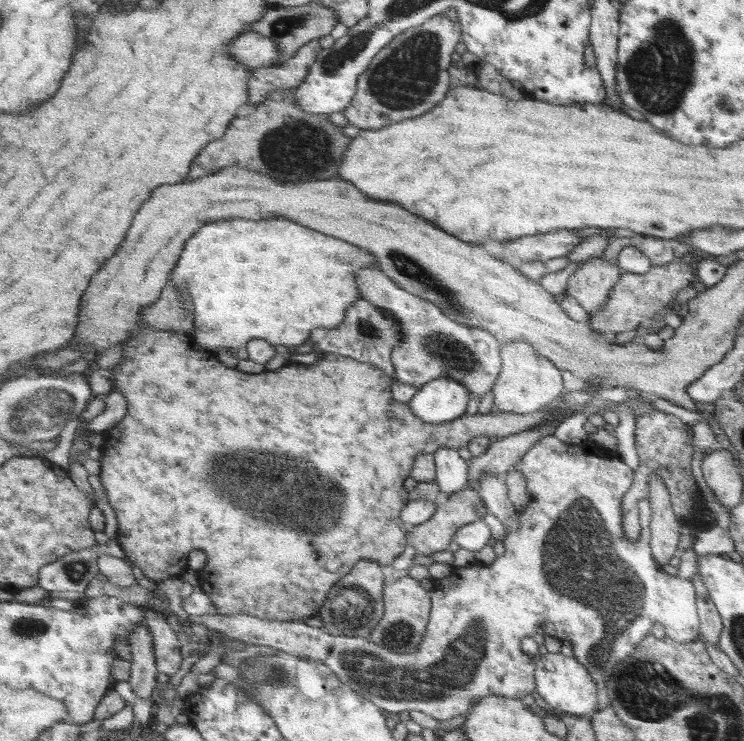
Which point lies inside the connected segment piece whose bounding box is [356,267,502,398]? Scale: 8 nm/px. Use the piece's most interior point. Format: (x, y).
(433, 346)

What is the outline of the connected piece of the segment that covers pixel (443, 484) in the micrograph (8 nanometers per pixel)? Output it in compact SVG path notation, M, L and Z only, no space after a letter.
M441 448L434 456L435 481L441 492L453 495L468 486L468 462L464 461L456 450Z

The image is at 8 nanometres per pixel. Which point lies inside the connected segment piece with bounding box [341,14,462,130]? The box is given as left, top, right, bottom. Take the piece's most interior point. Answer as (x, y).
(409, 77)

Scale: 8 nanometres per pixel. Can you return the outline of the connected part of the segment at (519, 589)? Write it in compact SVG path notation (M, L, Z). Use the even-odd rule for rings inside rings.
M548 435L541 438L526 452L525 457L516 465L514 468L518 472L525 476L525 480L528 481L529 492L533 495L533 502L528 504L522 512L520 517L520 528L516 532L508 533L503 540L504 553L497 556L491 564L485 565L482 563L471 564L469 567L453 568L451 573L442 579L433 579L434 590L431 591L430 596L433 596L433 614L430 615L430 622L425 632L424 640L417 651L413 653L390 653L390 651L384 647L378 646L374 641L370 641L368 638L362 636L334 636L332 633L327 633L325 630L317 627L311 627L305 624L305 620L298 621L292 620L290 622L280 622L275 620L262 620L249 614L234 614L232 616L222 616L216 613L215 615L190 615L188 618L189 624L203 624L208 630L216 630L227 635L228 639L237 639L243 641L245 645L262 645L271 646L276 650L285 652L286 654L294 655L297 657L306 657L310 660L318 660L324 665L328 665L330 669L336 673L341 679L342 684L349 685L354 692L361 693L366 700L371 700L378 708L386 709L388 714L396 716L404 710L418 710L418 712L424 712L428 716L433 716L436 720L440 720L446 723L452 717L460 714L465 714L472 708L473 704L480 697L485 696L501 696L501 697L512 697L515 699L522 699L523 696L530 695L535 690L535 665L532 662L530 655L524 654L520 650L520 640L524 636L533 637L535 634L542 634L546 636L558 637L558 640L568 640L572 643L572 650L574 652L574 658L576 661L581 662L582 665L591 674L592 679L598 684L605 685L607 680L612 676L614 668L617 667L618 662L628 659L630 654L633 654L637 650L638 646L641 646L642 639L645 638L648 632L651 632L654 624L660 624L663 626L666 636L675 640L676 642L689 643L690 641L697 640L700 635L701 621L700 615L697 612L697 595L696 588L693 581L679 577L677 574L671 575L666 574L660 570L658 562L652 558L650 552L650 526L653 520L653 513L651 504L647 499L642 499L637 502L637 508L640 515L640 537L636 540L630 540L625 534L625 514L622 511L622 500L624 496L628 494L629 488L633 486L633 479L635 477L634 470L632 470L624 461L620 458L616 458L614 454L606 456L600 446L596 447L596 444L584 441L580 444L573 442L566 443L560 440L556 435ZM610 566L614 566L616 572L606 572L610 570ZM586 572L594 572L596 574L596 582L592 582L594 578L592 576L584 576Z

